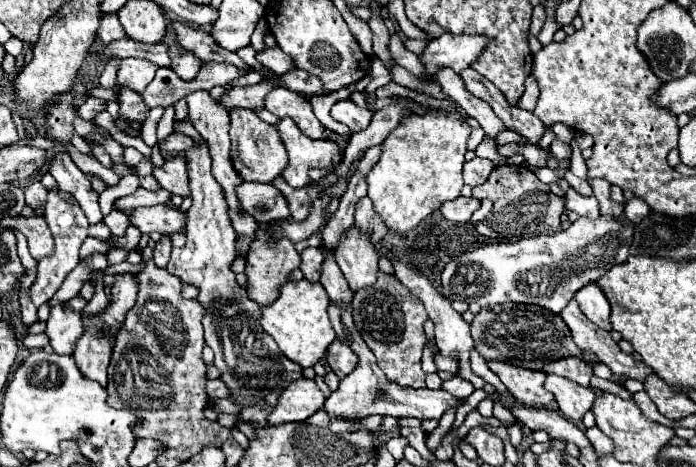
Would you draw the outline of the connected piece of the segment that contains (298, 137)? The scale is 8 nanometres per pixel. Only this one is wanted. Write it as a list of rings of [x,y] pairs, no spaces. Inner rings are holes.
[[[284,118],[276,124],[284,146],[288,150],[288,166],[282,172],[282,178],[294,186],[302,188],[310,184],[308,170],[320,168],[328,170],[340,162],[340,146],[334,140],[314,140],[302,134],[302,130],[290,120]]]

